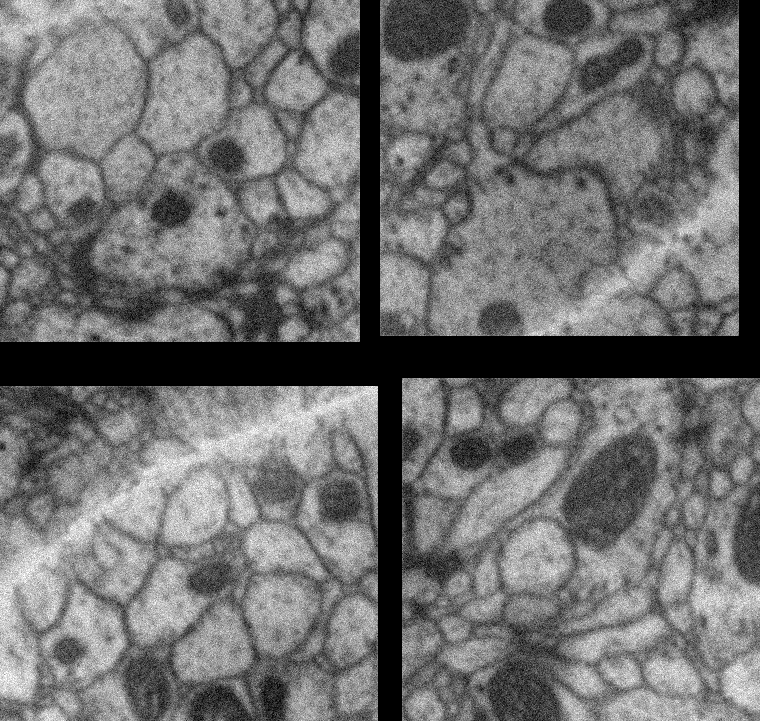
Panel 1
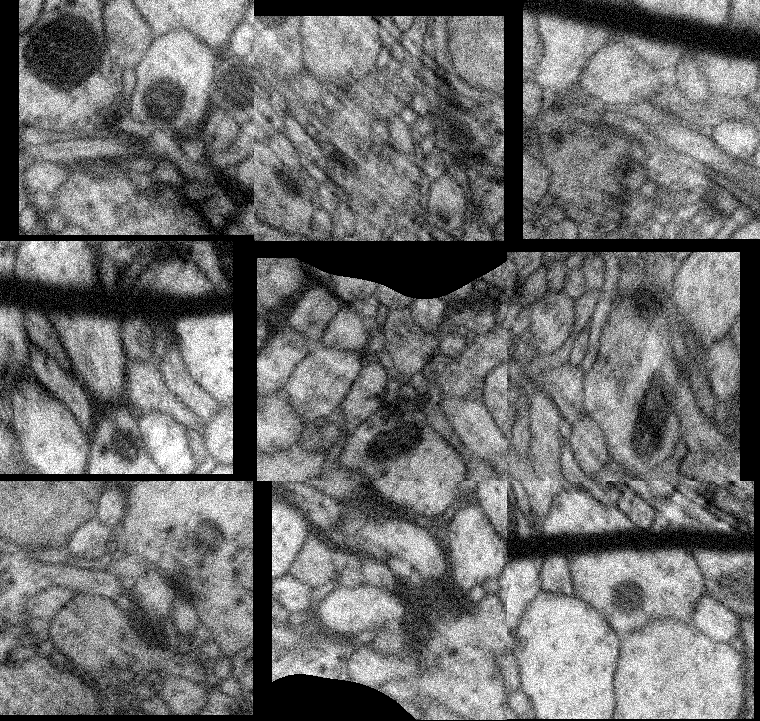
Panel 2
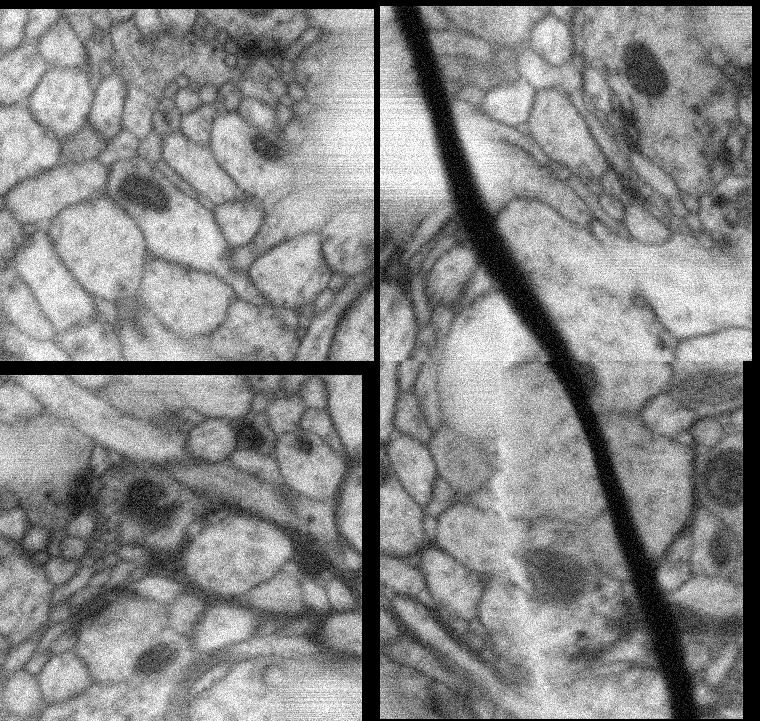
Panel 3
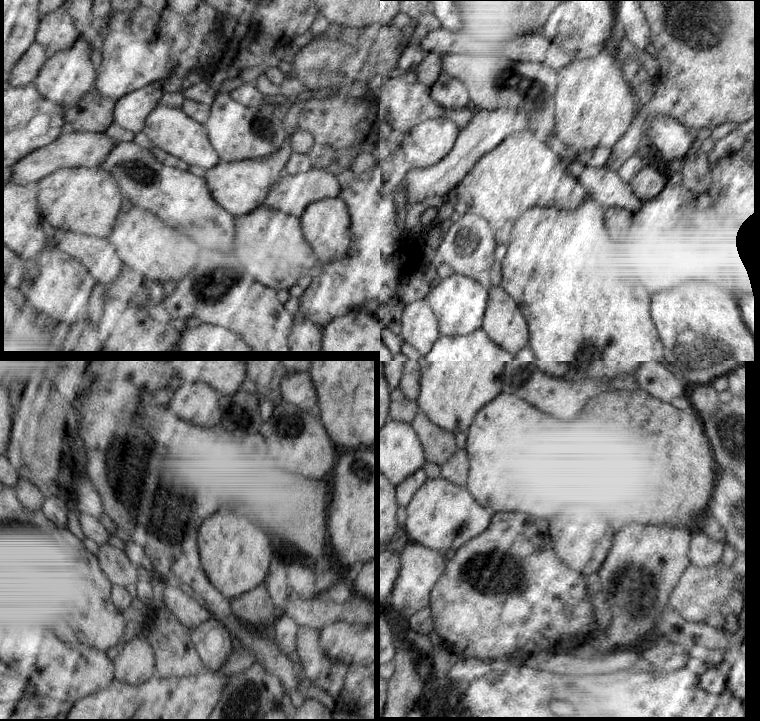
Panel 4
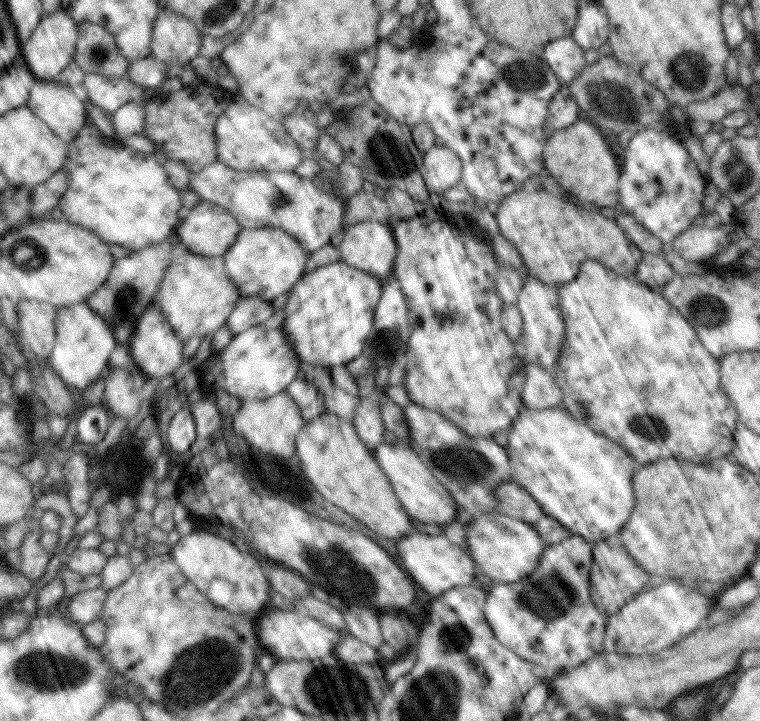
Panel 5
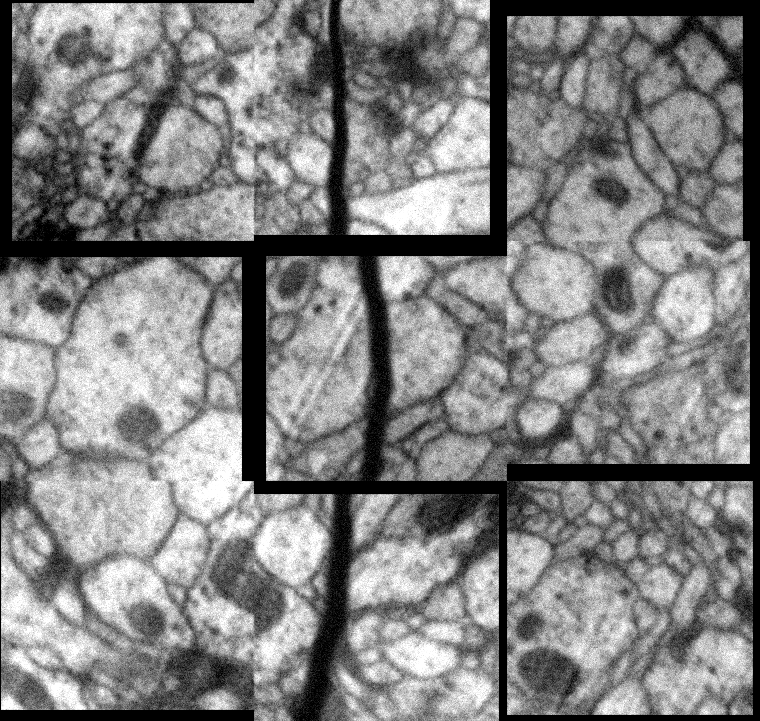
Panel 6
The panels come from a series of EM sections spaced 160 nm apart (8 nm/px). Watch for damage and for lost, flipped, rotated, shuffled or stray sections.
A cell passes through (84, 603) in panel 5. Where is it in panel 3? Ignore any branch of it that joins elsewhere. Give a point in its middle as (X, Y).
(16, 593)

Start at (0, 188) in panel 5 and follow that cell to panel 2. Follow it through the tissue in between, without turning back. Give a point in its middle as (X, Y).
(267, 425)

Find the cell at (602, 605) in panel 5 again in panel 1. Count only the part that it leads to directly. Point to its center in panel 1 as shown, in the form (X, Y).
(130, 163)

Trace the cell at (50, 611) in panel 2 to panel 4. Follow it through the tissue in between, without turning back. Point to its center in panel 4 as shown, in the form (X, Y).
(484, 132)

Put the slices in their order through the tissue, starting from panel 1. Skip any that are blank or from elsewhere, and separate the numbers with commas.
1, 4, 3, 2, 6, 5

